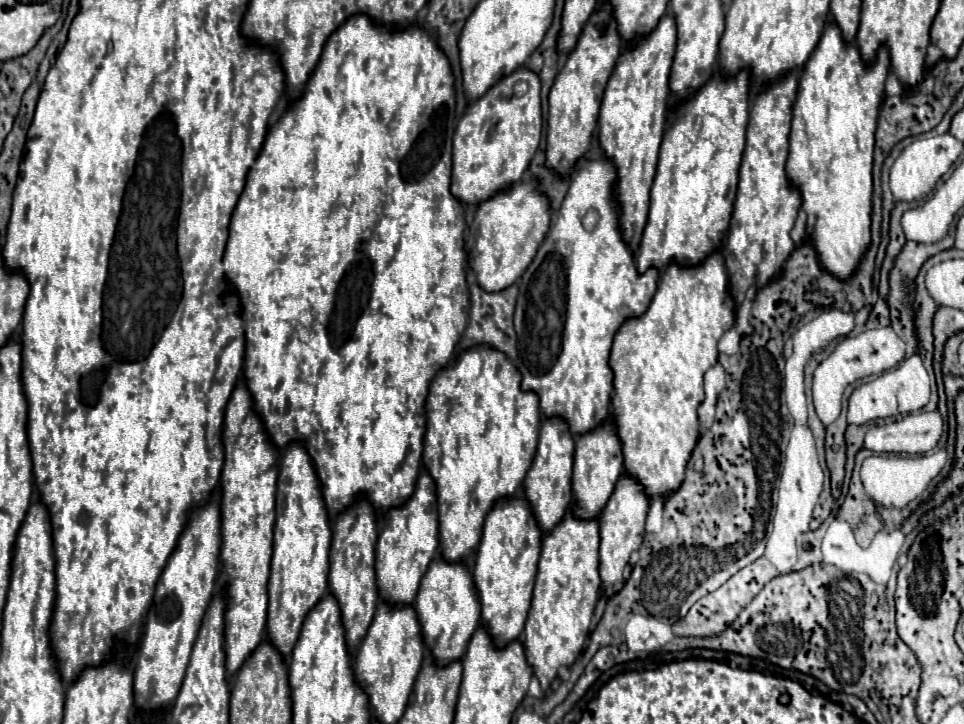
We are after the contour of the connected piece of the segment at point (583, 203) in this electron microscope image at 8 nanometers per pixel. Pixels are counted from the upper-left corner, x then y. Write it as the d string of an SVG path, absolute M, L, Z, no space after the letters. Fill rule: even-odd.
M600 158L598 162L584 162L578 168L578 172L572 176L568 194L556 214L552 228L548 230L544 242L538 248L538 254L518 282L520 296L514 314L518 358L514 360L514 366L522 374L522 390L534 392L540 398L542 418L564 416L564 420L572 424L574 436L592 432L592 428L598 428L610 416L612 370L608 366L608 356L612 340L628 318L642 316L648 310L658 282L656 268L650 268L642 276L636 272L634 256L620 236L618 206L612 198L614 180L614 166L606 158ZM588 210L596 210L600 216L594 230L590 232L582 226L582 218Z

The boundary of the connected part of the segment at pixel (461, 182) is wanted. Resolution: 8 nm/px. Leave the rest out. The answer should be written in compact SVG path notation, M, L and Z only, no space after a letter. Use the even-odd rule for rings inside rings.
M520 68L502 78L480 100L472 102L464 118L458 122L452 140L452 196L464 204L480 204L480 200L488 200L496 188L520 180L540 144L540 132L540 80L534 72ZM520 80L528 84L528 92L516 98L514 84Z

